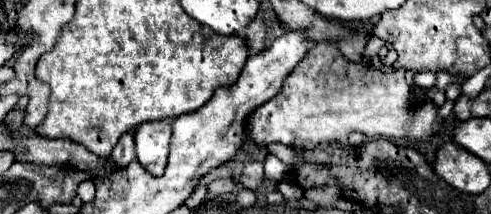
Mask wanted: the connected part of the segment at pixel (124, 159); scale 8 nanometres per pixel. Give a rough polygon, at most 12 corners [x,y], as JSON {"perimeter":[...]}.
{"perimeter":[[134,129],[120,137],[110,157],[122,167],[136,159]]}

